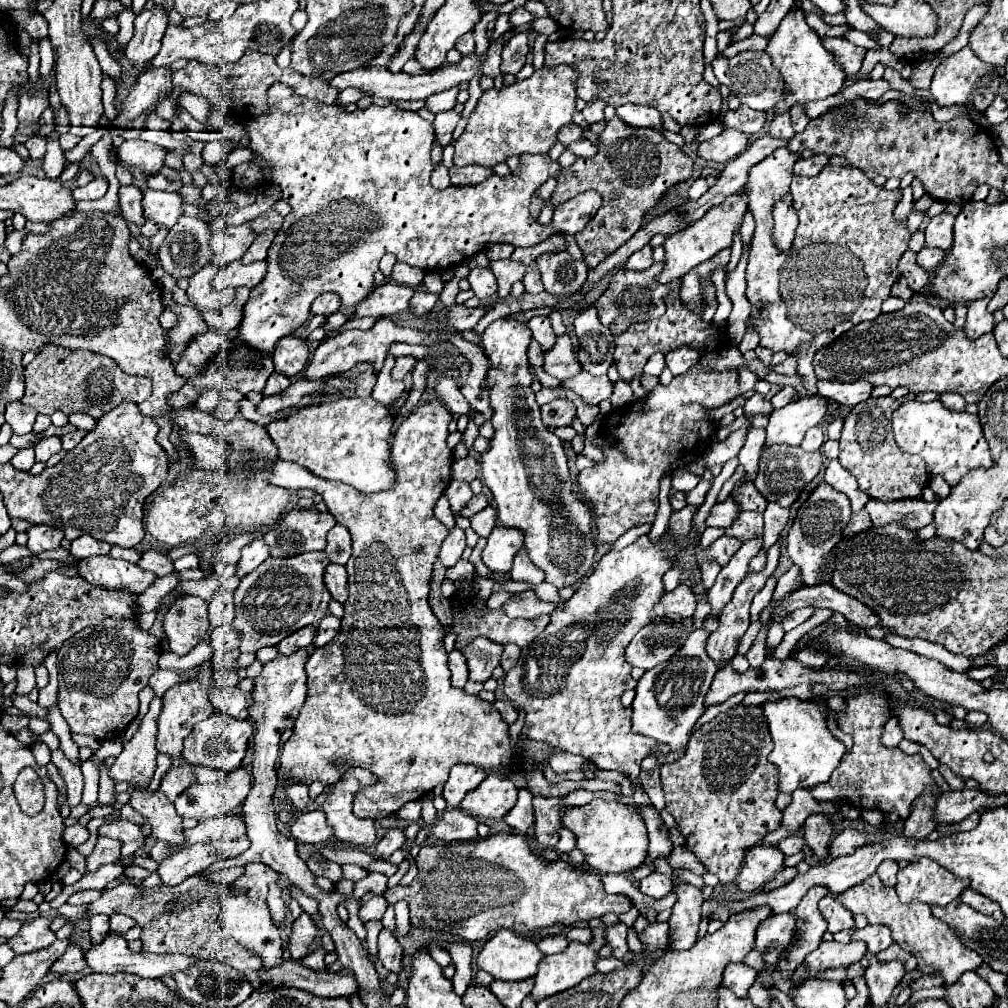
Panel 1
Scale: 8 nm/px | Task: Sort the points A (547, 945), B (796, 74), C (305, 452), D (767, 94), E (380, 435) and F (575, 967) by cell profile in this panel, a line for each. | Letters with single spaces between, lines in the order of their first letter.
A
B
C E
D
F

